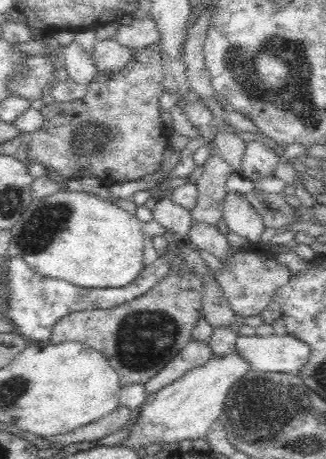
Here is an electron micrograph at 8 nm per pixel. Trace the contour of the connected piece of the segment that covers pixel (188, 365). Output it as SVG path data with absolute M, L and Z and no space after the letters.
M192 340L166 366L160 369L144 385L147 395L154 394L175 380L182 378L189 370L204 366L212 358L212 351L207 342Z

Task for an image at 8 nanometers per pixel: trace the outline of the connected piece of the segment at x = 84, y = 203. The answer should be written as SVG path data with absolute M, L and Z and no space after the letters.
M61 189L48 198L34 199L30 208L11 229L11 240L5 259L21 257L32 270L50 278L58 278L80 288L121 287L135 281L144 270L143 224L130 212L106 202L94 194Z

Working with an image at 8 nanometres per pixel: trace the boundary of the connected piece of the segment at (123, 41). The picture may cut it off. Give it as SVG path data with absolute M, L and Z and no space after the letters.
M150 13L144 18L133 17L125 25L120 25L113 39L122 46L143 49L157 42L159 32Z

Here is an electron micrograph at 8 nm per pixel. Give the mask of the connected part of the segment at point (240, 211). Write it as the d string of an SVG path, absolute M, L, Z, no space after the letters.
M230 192L223 203L223 220L234 234L258 245L265 231L264 218L242 197L242 194Z

